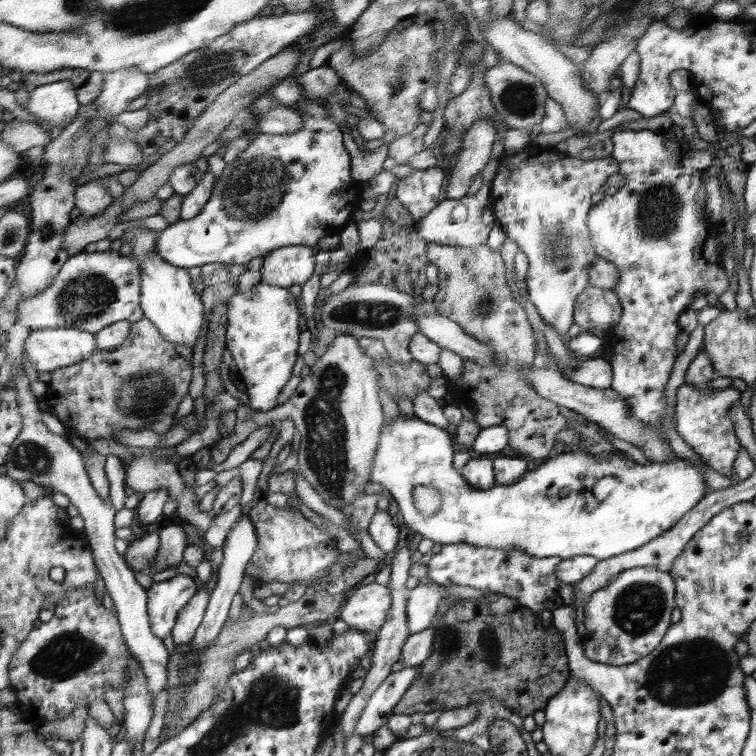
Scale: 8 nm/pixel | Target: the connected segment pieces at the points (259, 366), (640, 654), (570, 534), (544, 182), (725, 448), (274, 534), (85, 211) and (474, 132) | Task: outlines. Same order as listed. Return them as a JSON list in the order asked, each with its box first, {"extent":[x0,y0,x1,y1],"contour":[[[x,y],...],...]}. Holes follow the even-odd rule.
[{"extent":[226,280,300,413],"contour":[[[262,280],[254,288],[237,291],[227,300],[226,348],[232,353],[237,376],[246,385],[245,391],[250,402],[248,406],[257,413],[268,412],[278,406],[276,398],[292,376],[292,366],[298,356],[298,334],[300,334],[300,310],[296,306],[294,296],[286,290],[286,287],[272,286],[271,283]]]},{"extent":[581,566,675,666],"contour":[[[651,566],[620,572],[612,582],[596,590],[584,605],[586,634],[581,636],[583,650],[590,659],[610,666],[631,665],[647,657],[671,629],[670,612],[674,606],[675,580],[668,571]]]},{"extent":[371,412,709,561],"contour":[[[399,412],[392,423],[384,425],[374,468],[371,470],[371,481],[388,489],[399,504],[399,512],[403,515],[406,526],[415,534],[441,545],[468,544],[474,547],[504,548],[518,550],[536,558],[559,557],[564,560],[588,556],[604,561],[633,552],[655,541],[656,537],[672,529],[709,493],[701,468],[695,466],[690,459],[676,457],[664,462],[639,464],[625,457],[625,453],[621,451],[607,459],[601,459],[578,449],[538,462],[535,469],[526,471],[514,484],[496,484],[489,489],[476,490],[463,477],[462,472],[452,466],[452,446],[452,436],[443,427],[424,422],[415,415],[404,419]],[[605,482],[612,482],[614,493],[612,489],[606,494],[599,492],[600,485]],[[418,485],[435,488],[440,492],[443,504],[435,514],[424,516],[414,506],[412,489]],[[562,488],[570,490],[567,496],[560,496]],[[619,488],[626,490],[620,493]]]},{"extent":[488,145,620,343],"contour":[[[531,145],[525,150],[516,152],[516,154],[503,154],[503,157],[500,159],[496,174],[490,182],[490,200],[488,200],[488,207],[492,209],[493,220],[497,222],[506,233],[506,236],[510,240],[517,242],[517,245],[521,251],[527,256],[529,262],[529,269],[527,272],[527,288],[529,294],[529,300],[537,308],[537,311],[540,313],[540,316],[549,324],[552,325],[558,332],[559,335],[563,338],[562,342],[567,343],[570,340],[570,337],[566,335],[566,332],[574,324],[574,309],[576,304],[576,299],[578,295],[589,285],[589,270],[593,265],[595,258],[597,257],[595,251],[595,245],[591,239],[590,227],[587,225],[587,218],[590,216],[590,211],[594,207],[591,196],[595,192],[603,190],[606,179],[612,174],[618,174],[620,170],[619,163],[616,162],[615,158],[606,157],[606,158],[592,158],[590,160],[584,160],[582,157],[574,158],[569,157],[556,148],[553,147],[538,147],[536,145]]]},{"extent":[674,383,742,478],"contour":[[[686,383],[677,389],[676,406],[674,406],[677,433],[694,449],[694,452],[700,455],[704,463],[729,478],[735,458],[742,448],[729,412],[739,402],[741,390],[741,385],[737,383],[725,390],[708,389],[707,391],[701,391]]]},{"extent":[246,498,342,587],"contour":[[[266,498],[260,499],[257,504],[250,508],[247,514],[253,522],[258,537],[256,553],[252,555],[250,563],[246,567],[247,576],[256,576],[255,587],[272,581],[280,583],[300,583],[304,581],[306,587],[320,578],[327,577],[331,573],[331,566],[342,556],[335,538],[326,531],[317,529],[301,511],[285,509],[285,507],[276,507],[268,504]]]},{"extent":[74,181,115,218],"contour":[[[89,181],[83,185],[77,185],[74,191],[74,204],[80,210],[80,216],[94,218],[109,209],[115,199],[102,185],[102,181]]]},{"extent":[447,118,497,200],"contour":[[[480,118],[463,136],[463,149],[458,154],[456,167],[452,170],[447,187],[448,200],[460,200],[466,196],[474,176],[488,164],[497,134],[493,120]]]}]

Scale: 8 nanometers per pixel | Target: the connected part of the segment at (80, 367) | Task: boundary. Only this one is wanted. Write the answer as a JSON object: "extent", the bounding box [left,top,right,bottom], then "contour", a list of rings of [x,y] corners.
{"extent":[42,317,192,440],"contour":[[[144,317],[131,323],[126,340],[114,350],[97,349],[91,358],[75,365],[59,368],[52,374],[46,394],[42,400],[48,404],[47,412],[56,416],[66,427],[71,438],[88,440],[110,439],[117,430],[144,430],[165,416],[172,417],[178,410],[178,404],[188,394],[188,385],[192,378],[192,365],[176,353],[174,345],[164,338],[158,327]]]}

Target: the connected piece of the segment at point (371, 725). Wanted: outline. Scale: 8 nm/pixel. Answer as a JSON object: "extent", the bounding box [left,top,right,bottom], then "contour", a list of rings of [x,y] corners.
{"extent":[352,667,418,740],"contour":[[[405,667],[400,671],[392,671],[387,676],[366,703],[352,740],[359,740],[359,737],[364,735],[370,736],[387,723],[395,707],[416,681],[418,671],[418,667]]]}

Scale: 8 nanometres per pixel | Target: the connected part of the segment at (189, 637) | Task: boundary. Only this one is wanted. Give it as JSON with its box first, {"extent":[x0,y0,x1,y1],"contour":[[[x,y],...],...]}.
{"extent":[168,585,208,648],"contour":[[[202,585],[200,594],[196,594],[180,614],[179,620],[171,632],[170,639],[168,639],[170,648],[190,643],[193,640],[196,630],[199,629],[203,621],[204,614],[207,613],[208,603],[208,590],[205,585]]]}

